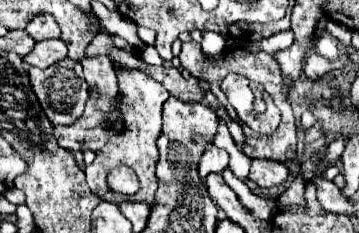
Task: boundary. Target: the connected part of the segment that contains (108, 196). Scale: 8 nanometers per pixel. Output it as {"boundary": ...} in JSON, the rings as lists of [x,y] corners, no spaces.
{"boundary":[[[116,70],[118,74],[118,88],[124,94],[124,102],[122,102],[122,112],[124,112],[124,120],[126,120],[126,132],[112,136],[108,140],[108,144],[96,152],[96,160],[86,166],[86,180],[88,186],[94,194],[98,194],[104,200],[112,200],[112,202],[120,202],[122,196],[112,192],[112,190],[104,190],[104,176],[118,166],[130,166],[140,180],[140,190],[136,194],[132,194],[128,200],[132,202],[148,202],[152,204],[154,200],[154,192],[156,192],[156,160],[158,160],[158,148],[156,148],[156,140],[158,134],[162,134],[162,104],[168,100],[168,90],[148,78],[146,74],[138,72],[138,70]]]}

